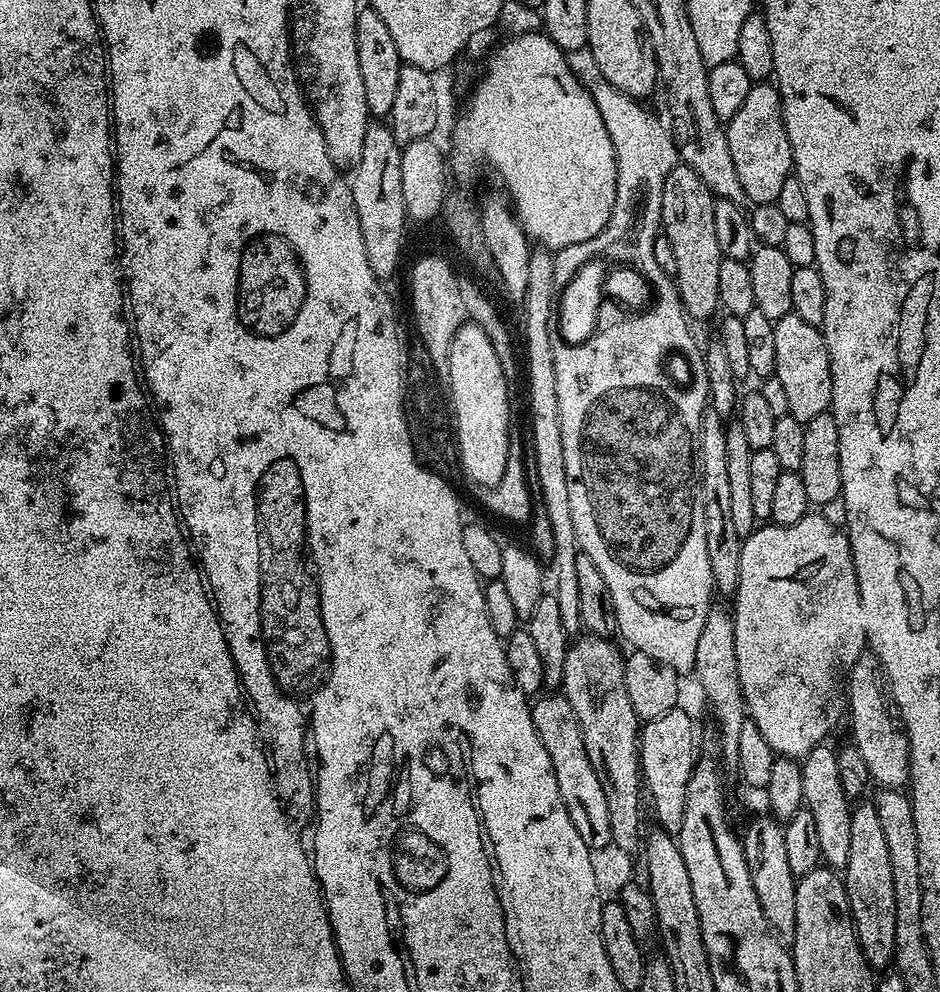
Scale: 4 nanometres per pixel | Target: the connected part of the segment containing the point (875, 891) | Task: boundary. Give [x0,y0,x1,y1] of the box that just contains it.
[842,803,896,970]

